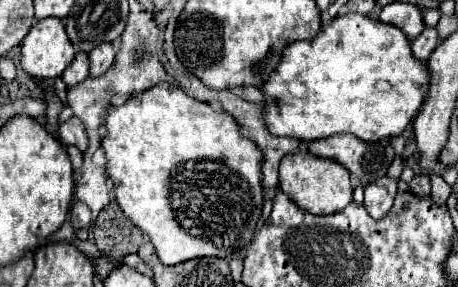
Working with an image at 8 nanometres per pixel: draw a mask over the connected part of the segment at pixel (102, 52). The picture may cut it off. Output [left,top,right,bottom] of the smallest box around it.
[88,42,116,76]

